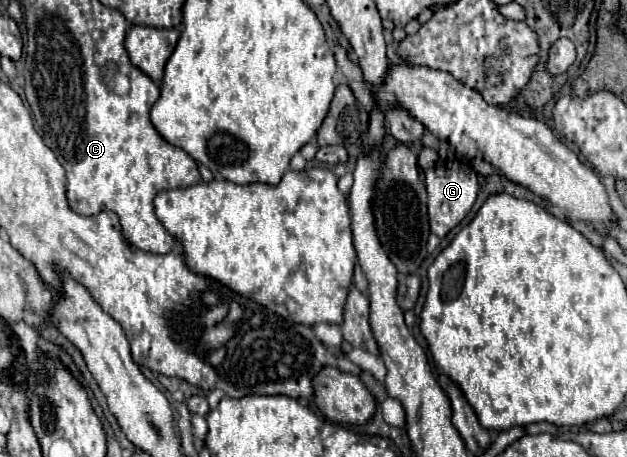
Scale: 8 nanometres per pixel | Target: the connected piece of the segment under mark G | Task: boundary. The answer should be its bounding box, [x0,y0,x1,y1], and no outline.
[426,163,478,237]

